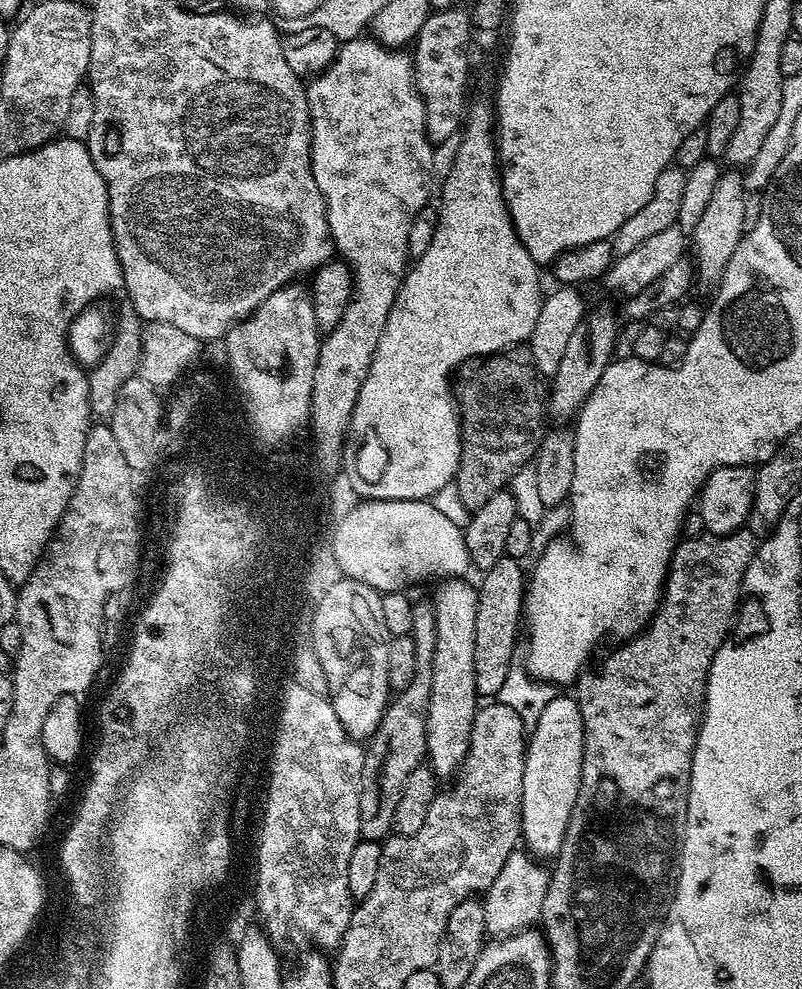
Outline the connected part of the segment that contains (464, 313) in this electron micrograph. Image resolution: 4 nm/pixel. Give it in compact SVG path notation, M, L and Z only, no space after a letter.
M480 100L477 104L469 103L467 105L462 131L458 136L459 140L460 145L457 146L456 153L452 156L452 165L449 166L448 173L444 176L444 185L440 188L440 204L438 203L434 238L430 238L430 246L426 250L426 254L415 257L414 263L404 273L404 281L400 284L394 306L386 318L386 326L382 330L378 350L374 350L370 370L362 382L356 405L352 411L352 424L355 427L358 426L357 429L360 430L368 426L373 427L374 434L381 435L382 442L389 451L388 473L382 477L382 483L375 485L372 489L372 495L375 499L427 500L435 496L438 490L442 490L442 486L455 481L456 471L460 465L460 413L450 380L448 384L448 375L459 364L465 363L464 365L467 365L477 358L492 356L495 352L502 352L523 345L534 330L534 322L538 322L538 310L542 299L542 291L540 292L541 269L536 260L530 258L526 246L522 246L516 233L516 227L512 225L512 216L508 213L508 203L504 201L504 188L500 185L500 162L496 150L496 114L489 101L488 104L486 101Z

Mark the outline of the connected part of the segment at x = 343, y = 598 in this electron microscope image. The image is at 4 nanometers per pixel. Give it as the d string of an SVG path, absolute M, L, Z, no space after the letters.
M336 579L340 580L334 581L321 594L320 601L312 612L310 643L318 654L318 662L326 674L326 695L332 701L334 714L338 714L338 722L342 722L342 726L354 740L363 741L371 737L380 725L382 714L390 703L390 689L386 678L386 654L390 637L386 630L386 622L382 622L381 593L357 580Z

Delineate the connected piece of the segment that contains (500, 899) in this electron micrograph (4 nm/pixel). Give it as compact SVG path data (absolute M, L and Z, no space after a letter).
M524 850L512 852L510 858L506 858L506 866L498 870L498 878L494 878L482 896L489 937L515 936L518 932L531 929L539 921L550 875L549 869L540 864L543 863L537 857Z

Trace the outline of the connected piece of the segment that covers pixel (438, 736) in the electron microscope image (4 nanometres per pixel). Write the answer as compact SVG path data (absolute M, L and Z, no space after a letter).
M444 578L435 585L436 593L430 597L434 610L434 662L432 663L432 693L426 718L427 759L433 774L438 778L455 777L460 764L466 758L470 746L470 730L478 711L476 675L474 674L474 646L476 645L476 623L478 622L477 589L468 585L464 578Z

